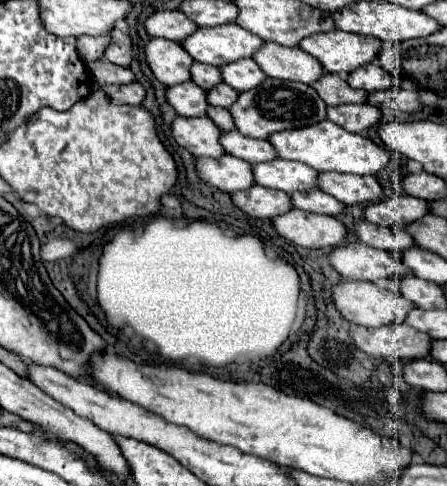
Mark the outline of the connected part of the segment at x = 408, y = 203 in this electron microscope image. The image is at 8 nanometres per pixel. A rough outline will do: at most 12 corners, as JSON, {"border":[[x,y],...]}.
{"border":[[392,196],[364,208],[372,224],[410,224],[428,214],[428,202]]}

